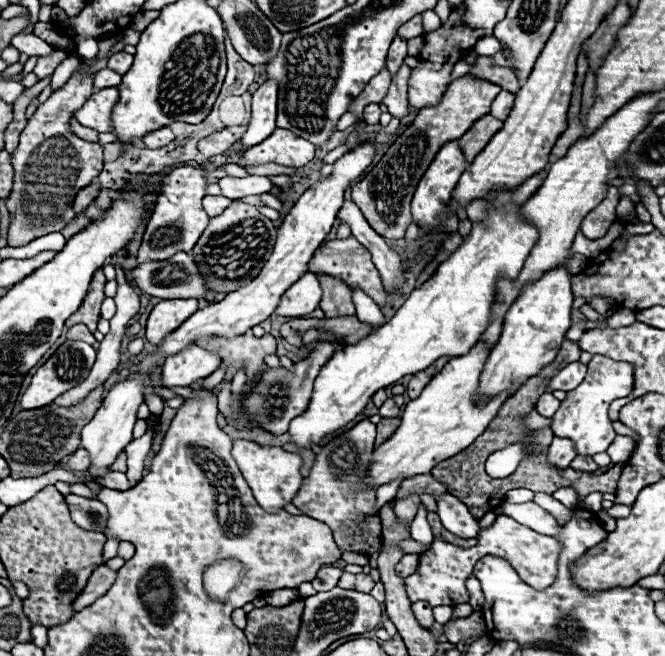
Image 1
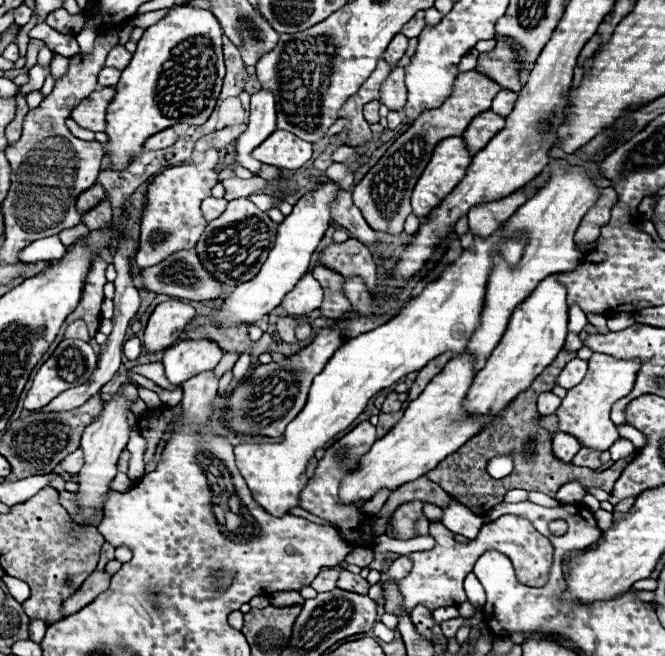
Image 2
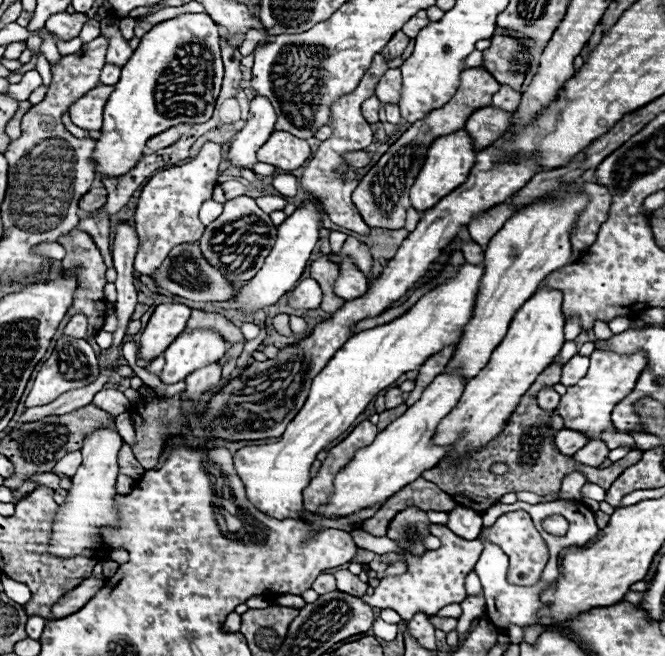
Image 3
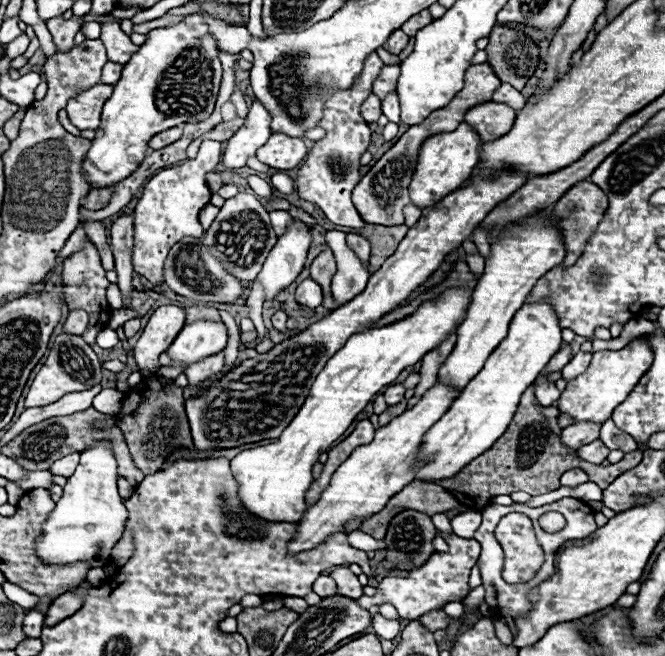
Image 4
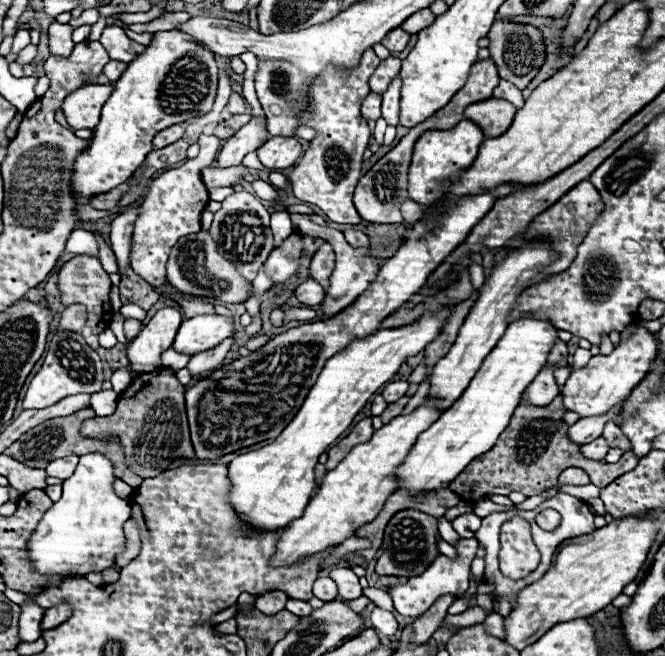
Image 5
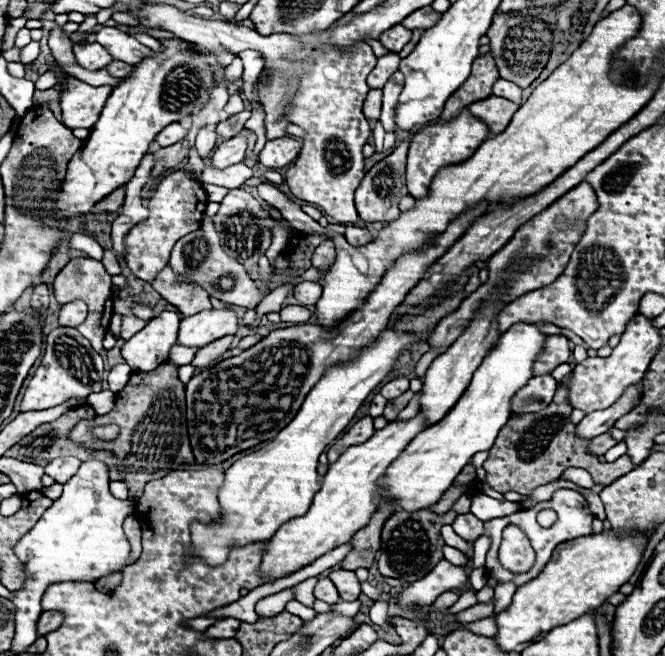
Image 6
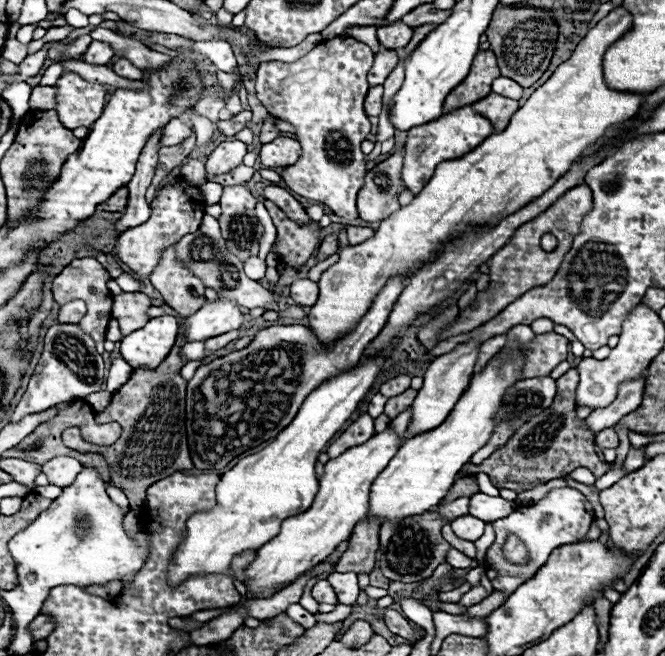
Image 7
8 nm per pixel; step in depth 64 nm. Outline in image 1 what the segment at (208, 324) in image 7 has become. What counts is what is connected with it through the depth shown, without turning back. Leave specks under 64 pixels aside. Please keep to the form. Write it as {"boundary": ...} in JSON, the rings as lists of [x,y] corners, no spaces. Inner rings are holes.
{"boundary":[[[196,346],[186,348],[180,352],[180,356],[172,356],[172,360],[166,360],[162,366],[162,382],[166,388],[172,386],[190,386],[206,376],[210,376],[218,368],[220,360],[218,356],[212,356],[212,352]]]}

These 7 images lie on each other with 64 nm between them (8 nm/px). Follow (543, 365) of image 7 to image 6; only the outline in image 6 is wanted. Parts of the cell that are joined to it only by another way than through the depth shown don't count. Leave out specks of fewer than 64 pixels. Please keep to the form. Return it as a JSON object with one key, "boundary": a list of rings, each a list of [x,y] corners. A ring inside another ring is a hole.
{"boundary":[[[548,336],[548,348],[544,348],[544,356],[540,356],[540,364],[536,364],[534,376],[552,372],[556,366],[568,362],[568,358],[570,358],[568,338],[564,338],[564,336]]]}

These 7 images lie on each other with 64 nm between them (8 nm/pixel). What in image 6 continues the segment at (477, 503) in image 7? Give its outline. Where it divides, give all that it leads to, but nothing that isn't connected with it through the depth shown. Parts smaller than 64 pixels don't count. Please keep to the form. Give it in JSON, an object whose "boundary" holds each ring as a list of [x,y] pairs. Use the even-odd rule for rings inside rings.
{"boundary":[[[480,493],[471,498],[470,512],[480,520],[490,520],[490,518],[512,514],[518,511],[518,508],[520,508],[518,502],[500,502],[500,500]]]}

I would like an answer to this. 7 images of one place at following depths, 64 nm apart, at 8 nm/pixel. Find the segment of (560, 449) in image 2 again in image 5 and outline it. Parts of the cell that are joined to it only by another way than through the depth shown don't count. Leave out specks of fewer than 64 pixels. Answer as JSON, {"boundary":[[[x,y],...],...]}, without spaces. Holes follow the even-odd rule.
{"boundary":[[[620,404],[612,410],[612,412],[606,412],[604,416],[598,416],[598,418],[584,418],[584,420],[578,420],[576,424],[572,424],[568,428],[568,438],[576,444],[588,444],[592,440],[596,440],[602,430],[604,430],[604,424],[612,418],[616,418],[620,414]]]}

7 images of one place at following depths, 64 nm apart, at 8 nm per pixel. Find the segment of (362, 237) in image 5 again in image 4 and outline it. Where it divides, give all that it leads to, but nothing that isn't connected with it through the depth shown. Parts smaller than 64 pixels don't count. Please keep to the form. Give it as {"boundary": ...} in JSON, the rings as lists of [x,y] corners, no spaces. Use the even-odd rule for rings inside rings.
{"boundary":[[[348,234],[346,244],[348,244],[348,248],[352,248],[356,252],[356,256],[360,258],[360,262],[364,266],[368,266],[368,260],[370,260],[370,244],[368,244],[368,240],[362,238],[362,236],[358,236],[358,234]]]}

